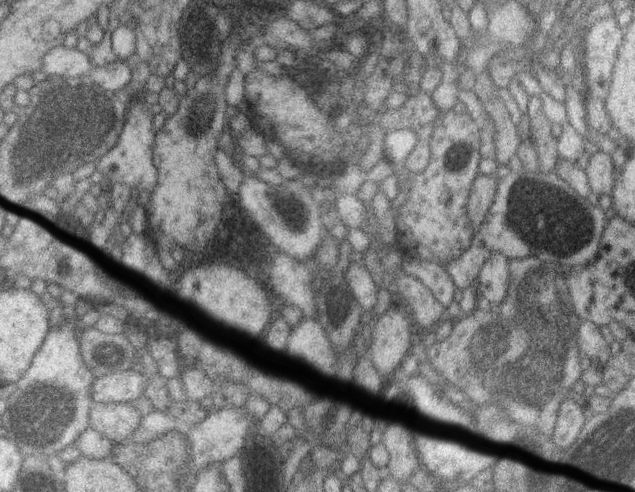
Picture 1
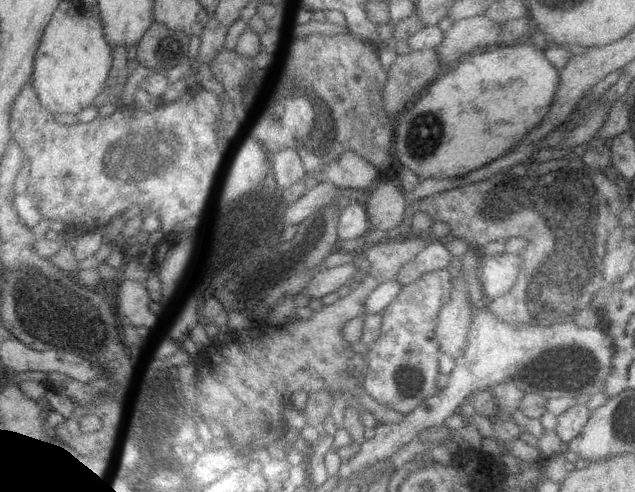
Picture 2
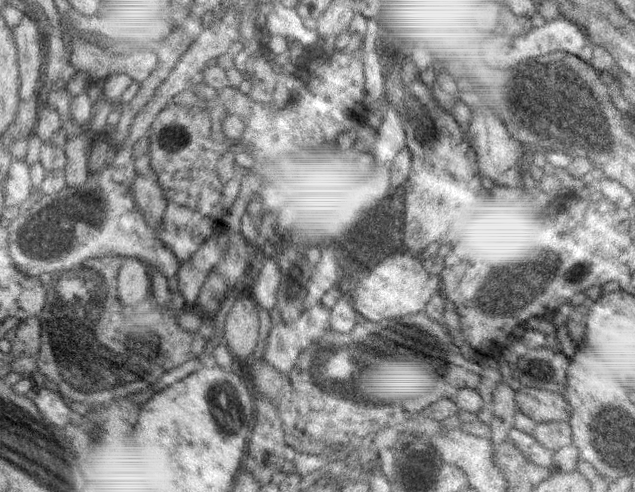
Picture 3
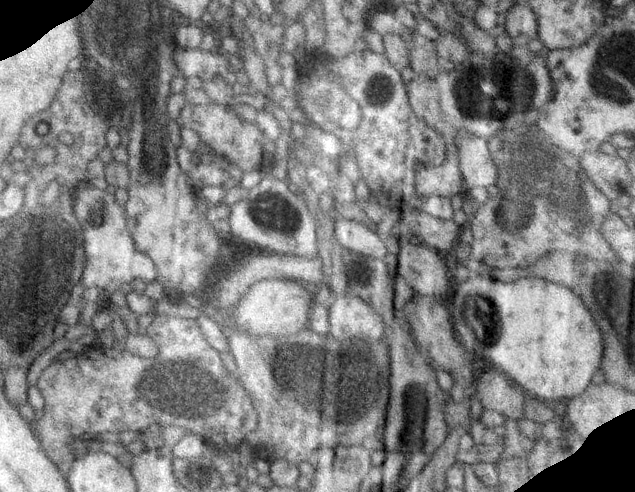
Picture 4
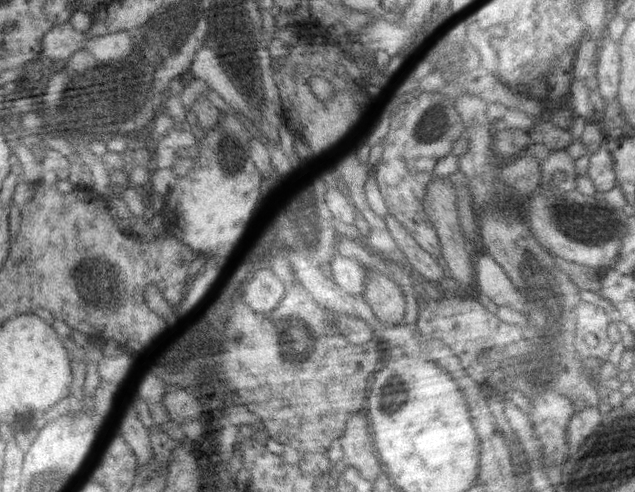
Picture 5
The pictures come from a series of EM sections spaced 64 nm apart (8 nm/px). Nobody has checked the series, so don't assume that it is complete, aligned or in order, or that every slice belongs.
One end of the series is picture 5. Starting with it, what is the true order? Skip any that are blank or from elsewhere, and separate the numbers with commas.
5, 2, 3, 1, 4

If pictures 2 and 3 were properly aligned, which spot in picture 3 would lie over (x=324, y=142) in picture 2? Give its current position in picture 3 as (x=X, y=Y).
(x=314, y=356)

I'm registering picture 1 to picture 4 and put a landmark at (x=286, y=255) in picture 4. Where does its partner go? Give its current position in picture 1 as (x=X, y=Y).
(x=277, y=257)

